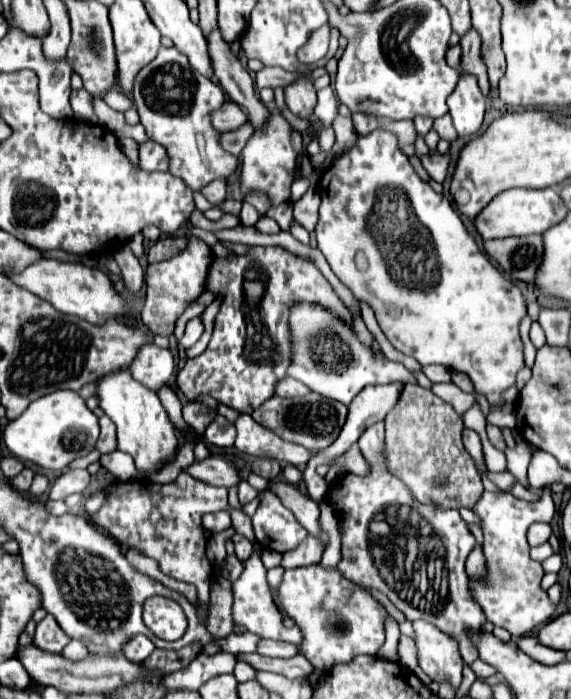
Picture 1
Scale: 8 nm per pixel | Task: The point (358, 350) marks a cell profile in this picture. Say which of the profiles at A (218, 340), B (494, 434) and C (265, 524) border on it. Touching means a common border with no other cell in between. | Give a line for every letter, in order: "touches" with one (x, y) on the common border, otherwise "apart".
A: touches (290, 328)
B: apart
C: apart

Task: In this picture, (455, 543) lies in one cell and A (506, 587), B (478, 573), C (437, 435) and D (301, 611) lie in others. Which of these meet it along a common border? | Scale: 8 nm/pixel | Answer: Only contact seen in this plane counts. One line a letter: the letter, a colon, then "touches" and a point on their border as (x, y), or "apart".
A: touches (477, 601)
B: touches (465, 564)
C: touches (404, 482)
D: touches (350, 579)

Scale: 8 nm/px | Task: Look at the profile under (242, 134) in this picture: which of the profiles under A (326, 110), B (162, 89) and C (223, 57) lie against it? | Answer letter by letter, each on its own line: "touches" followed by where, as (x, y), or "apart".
A: apart
B: touches (226, 149)
C: touches (252, 125)

